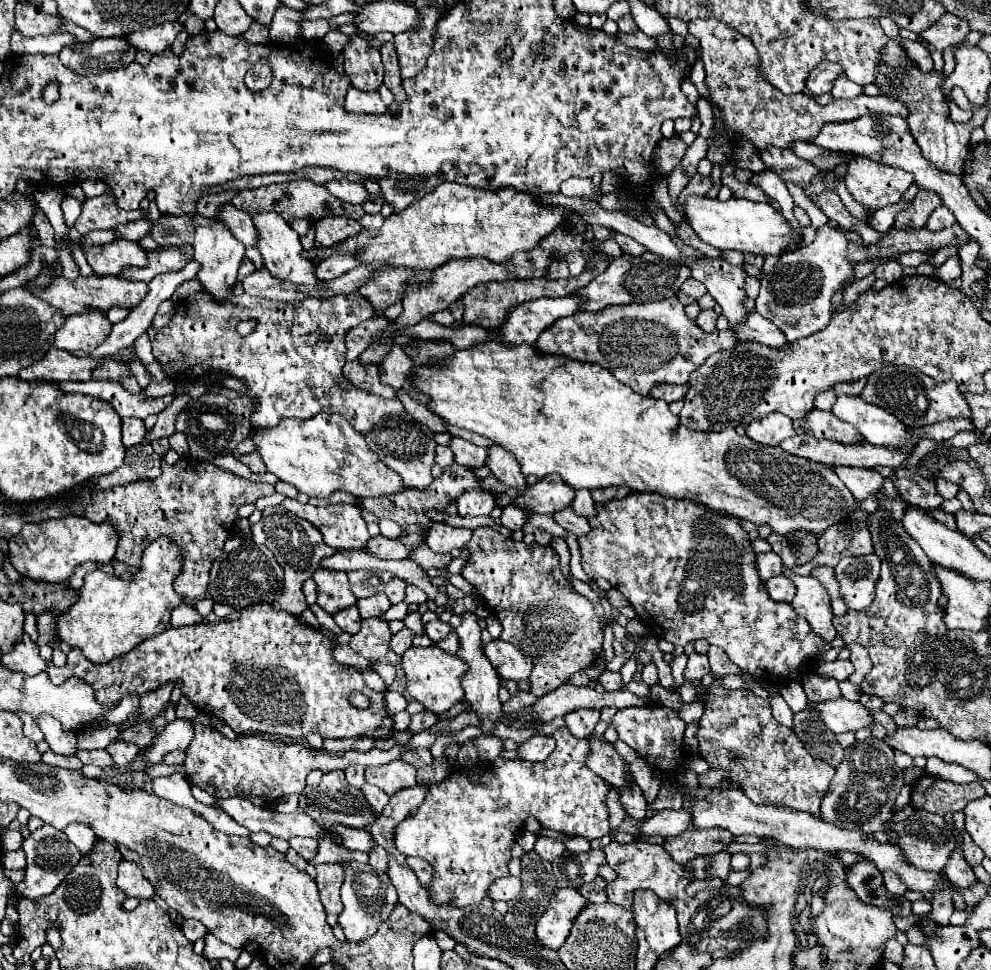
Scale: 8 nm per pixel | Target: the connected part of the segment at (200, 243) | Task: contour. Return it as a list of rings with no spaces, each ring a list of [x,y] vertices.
[[[216,218],[210,226],[196,226],[196,236],[192,246],[194,246],[194,260],[202,264],[196,278],[206,286],[206,292],[210,292],[216,300],[230,298],[232,296],[230,290],[236,282],[236,274],[244,258],[244,250],[246,250],[244,244],[240,244],[230,232],[230,228],[220,218]]]

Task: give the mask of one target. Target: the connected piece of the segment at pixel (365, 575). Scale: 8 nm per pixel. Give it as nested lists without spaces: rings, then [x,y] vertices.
[[[356,570],[348,574],[350,580],[350,590],[354,592],[356,598],[366,598],[372,594],[378,594],[384,590],[388,580],[394,574],[390,572],[372,572],[372,570]]]

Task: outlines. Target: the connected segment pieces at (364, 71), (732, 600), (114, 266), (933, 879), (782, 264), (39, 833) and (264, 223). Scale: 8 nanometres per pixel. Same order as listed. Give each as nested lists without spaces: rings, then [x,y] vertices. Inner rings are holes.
[[[360,36],[350,38],[344,48],[344,70],[352,86],[364,92],[378,90],[384,78],[380,52]]]
[[[630,494],[622,500],[610,500],[606,506],[598,506],[596,508],[598,514],[596,518],[590,520],[590,526],[592,530],[588,532],[588,536],[584,538],[578,538],[578,544],[580,544],[580,552],[582,552],[582,568],[584,572],[598,580],[598,578],[604,578],[608,580],[614,588],[618,588],[632,604],[632,608],[636,610],[638,618],[646,624],[646,628],[650,628],[652,634],[656,634],[658,638],[662,640],[668,640],[676,646],[686,646],[690,640],[698,640],[698,638],[706,638],[710,644],[716,644],[720,646],[726,656],[736,664],[740,666],[742,670],[746,670],[748,674],[756,676],[756,678],[762,678],[762,680],[771,681],[772,684],[780,682],[780,685],[786,680],[796,680],[800,678],[800,670],[802,670],[802,662],[806,658],[818,658],[820,654],[824,654],[826,650],[830,650],[830,644],[826,644],[812,628],[810,624],[802,618],[802,616],[796,616],[792,604],[776,604],[774,600],[770,600],[768,592],[766,592],[766,586],[764,582],[756,576],[756,554],[752,552],[750,548],[750,540],[748,540],[748,534],[742,530],[740,526],[740,520],[732,520],[728,516],[716,516],[716,512],[708,512],[708,508],[704,508],[702,504],[692,504],[690,500],[672,500],[672,498],[664,498],[660,494]]]
[[[122,238],[110,244],[82,248],[82,252],[98,276],[110,276],[110,274],[114,276],[114,274],[120,274],[124,266],[146,264],[146,252],[140,248],[140,244],[122,240]]]
[[[722,790],[722,792],[714,792],[710,796],[706,796],[704,800],[692,800],[692,808],[694,808],[694,826],[696,828],[728,828],[734,836],[740,834],[752,834],[758,838],[776,838],[778,842],[792,846],[792,848],[822,848],[822,850],[850,850],[856,852],[864,858],[868,858],[870,862],[874,862],[874,866],[878,870],[892,870],[910,890],[918,890],[918,892],[934,892],[940,884],[950,892],[952,902],[954,902],[954,910],[962,910],[972,914],[974,906],[968,906],[964,896],[952,886],[952,882],[938,874],[938,872],[928,872],[928,870],[920,870],[914,868],[914,864],[908,862],[908,858],[902,854],[902,850],[890,842],[878,842],[872,834],[860,832],[860,830],[844,830],[838,828],[826,820],[820,820],[816,816],[808,816],[808,812],[796,812],[794,808],[772,808],[772,806],[756,806],[742,790]]]
[[[832,226],[818,228],[812,244],[804,244],[804,248],[786,252],[778,258],[772,272],[762,276],[756,312],[772,320],[790,342],[822,330],[830,322],[832,296],[854,278],[854,264],[848,260],[846,250],[846,230]]]
[[[44,824],[42,828],[32,832],[24,840],[24,852],[26,852],[26,860],[28,860],[26,876],[24,876],[24,880],[16,884],[15,890],[18,897],[28,899],[42,898],[42,896],[52,894],[82,856],[80,850],[64,836],[64,832],[60,832],[48,824]]]
[[[258,212],[258,214],[252,214],[252,218],[256,220],[256,228],[260,232],[258,250],[260,250],[262,258],[264,258],[266,270],[272,276],[276,276],[278,280],[290,282],[294,286],[318,286],[318,284],[324,284],[324,280],[316,278],[314,262],[304,258],[304,254],[302,254],[304,248],[300,246],[298,234],[292,228],[288,228],[288,224],[276,212]]]

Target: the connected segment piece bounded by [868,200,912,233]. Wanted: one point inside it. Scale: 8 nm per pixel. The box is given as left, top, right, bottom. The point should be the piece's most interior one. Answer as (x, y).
(883, 218)

